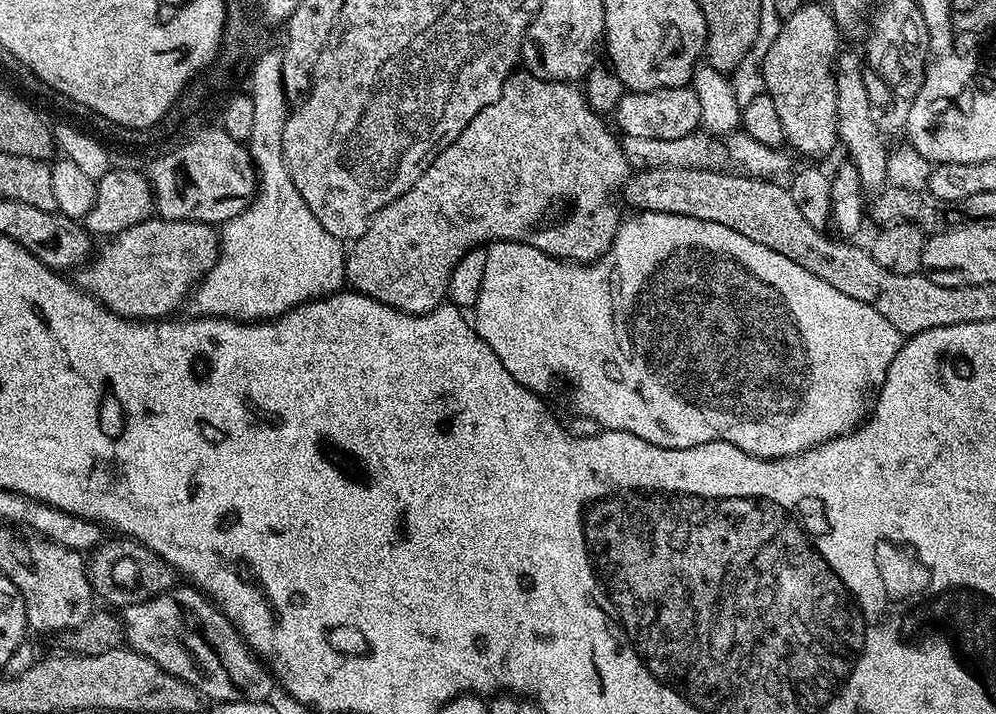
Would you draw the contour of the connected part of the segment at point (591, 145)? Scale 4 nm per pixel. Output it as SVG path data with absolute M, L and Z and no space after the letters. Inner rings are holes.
M523 70L513 71L495 102L483 108L470 122L470 126L466 126L466 130L462 130L462 134L458 134L458 138L454 138L454 142L450 142L446 150L438 153L434 162L430 162L430 166L420 175L418 182L414 182L414 186L406 190L406 194L394 198L394 202L382 206L382 210L372 215L366 234L351 241L344 261L347 283L362 295L396 308L399 312L409 312L411 316L425 316L439 304L445 303L450 274L465 252L471 248L479 248L498 240L509 240L529 244L555 260L566 260L573 264L590 264L599 256L604 256L606 250L610 250L616 231L622 223L618 193L630 175L621 141L615 131L612 133L608 129L604 120L607 119L588 105L583 91L575 83L543 80ZM524 114L546 114L550 118L550 150L546 152L542 148L542 160L546 164L538 164L538 172L526 172L528 178L550 176L548 182L524 180L526 176L512 180L508 176L514 176L518 172L508 172L512 170L510 166L502 168L506 178L496 180L490 168L492 164L484 168L486 156L488 160L492 160L492 126L498 126L494 134L500 134L502 122L506 122L506 118L510 118L510 122L514 118L514 122L522 126L524 120L516 116Z

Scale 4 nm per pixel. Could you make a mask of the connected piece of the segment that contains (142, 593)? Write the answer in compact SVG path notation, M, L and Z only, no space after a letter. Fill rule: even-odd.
M116 538L96 545L86 556L88 581L93 593L105 600L105 605L116 610L123 610L126 606L134 606L138 602L146 602L150 598L172 591L178 580L175 568L165 564L164 560L154 550L131 538Z

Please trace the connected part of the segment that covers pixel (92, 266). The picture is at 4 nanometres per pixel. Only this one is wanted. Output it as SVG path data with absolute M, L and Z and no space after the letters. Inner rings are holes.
M149 218L122 230L111 237L104 249L97 251L92 259L79 269L79 287L99 304L109 308L114 314L126 316L130 320L150 320L168 318L184 299L193 295L194 289L220 256L220 237L217 229L210 224L193 220L162 220Z

